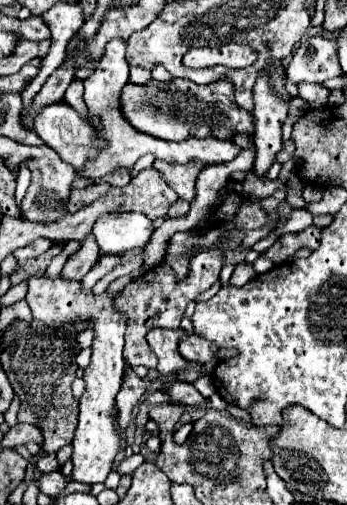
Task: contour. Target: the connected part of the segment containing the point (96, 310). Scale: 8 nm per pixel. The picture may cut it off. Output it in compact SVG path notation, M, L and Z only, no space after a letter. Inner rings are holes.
M36 275L28 279L28 295L26 301L32 309L34 319L52 323L52 325L82 325L84 329L94 331L92 339L92 359L90 365L84 369L84 381L86 381L86 393L82 395L80 401L80 415L78 415L78 429L74 435L74 471L72 479L82 481L82 483L104 483L108 473L114 467L114 457L122 449L122 429L118 425L116 417L116 395L120 391L120 381L124 373L124 317L120 313L114 313L112 309L112 299L102 293L102 295L92 295L82 291L82 285L76 281L64 281L62 277L58 279L48 279L46 275Z

